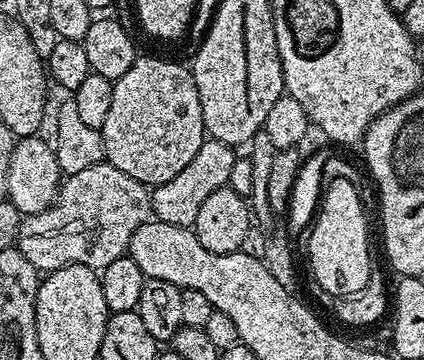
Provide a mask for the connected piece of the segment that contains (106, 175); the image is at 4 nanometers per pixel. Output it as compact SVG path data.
M110 163L95 164L67 177L49 208L23 217L18 250L41 274L71 264L102 270L110 266L114 258L127 253L130 238L134 238L138 226L145 224L151 216L149 185L138 182L138 178L130 178L130 174Z

